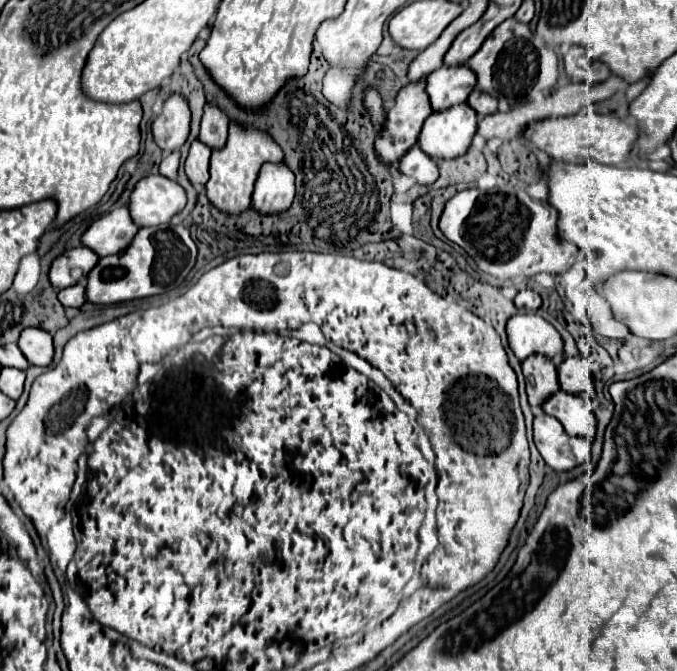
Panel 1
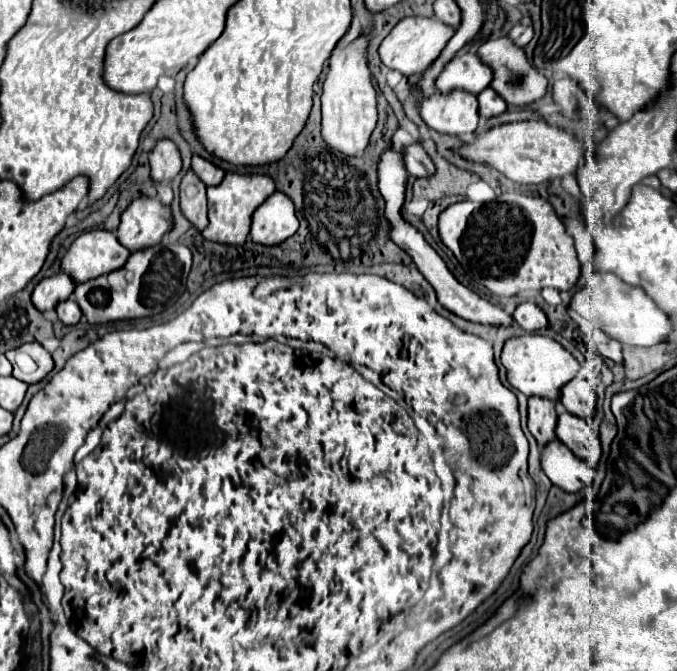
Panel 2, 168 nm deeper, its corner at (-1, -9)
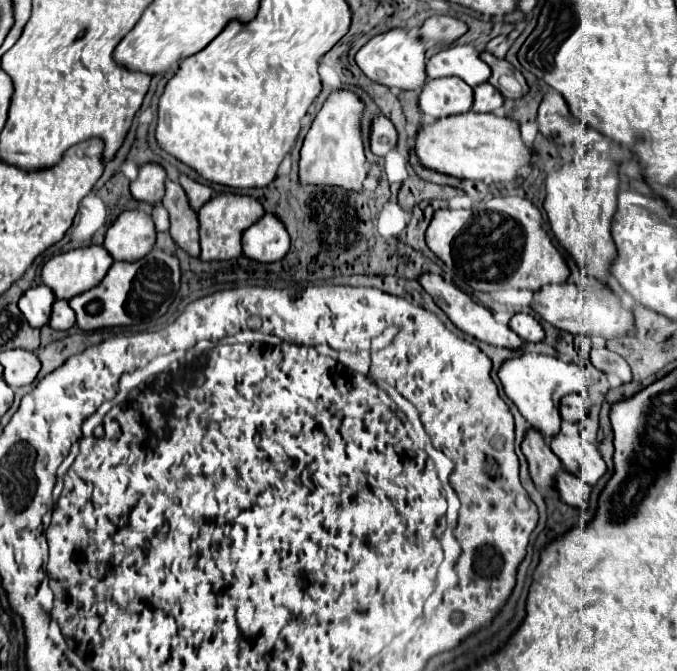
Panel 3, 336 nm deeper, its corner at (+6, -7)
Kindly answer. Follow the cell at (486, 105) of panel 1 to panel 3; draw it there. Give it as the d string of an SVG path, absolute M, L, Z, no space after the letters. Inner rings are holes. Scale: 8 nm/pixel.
M489 82L479 84L473 88L475 90L475 102L473 102L473 112L495 112L503 106L503 96L501 92L491 86Z

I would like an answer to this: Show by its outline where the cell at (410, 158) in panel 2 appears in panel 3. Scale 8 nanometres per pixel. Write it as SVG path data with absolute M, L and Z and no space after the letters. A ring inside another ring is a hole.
M375 116L371 122L371 136L369 146L371 152L377 156L385 156L397 142L397 130L385 116Z

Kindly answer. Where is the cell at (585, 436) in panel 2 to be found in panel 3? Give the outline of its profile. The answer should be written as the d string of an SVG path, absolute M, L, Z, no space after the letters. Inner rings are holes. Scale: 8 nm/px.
M557 434L551 442L551 450L561 460L567 472L575 474L589 486L595 486L599 478L607 472L607 464L603 462L597 446L589 444L579 436L573 438Z

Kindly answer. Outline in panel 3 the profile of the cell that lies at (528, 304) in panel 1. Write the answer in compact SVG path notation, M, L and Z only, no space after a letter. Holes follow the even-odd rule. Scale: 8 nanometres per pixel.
M523 312L515 314L515 316L511 318L509 326L511 326L511 330L513 330L517 336L521 336L525 342L541 342L541 340L545 338L545 332L543 332L539 320L533 318L531 314L523 314Z

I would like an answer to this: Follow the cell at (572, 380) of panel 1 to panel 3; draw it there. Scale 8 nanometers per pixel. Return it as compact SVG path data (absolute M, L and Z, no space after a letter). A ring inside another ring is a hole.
M569 394L561 398L559 412L565 422L579 422L585 416L585 400L579 394Z

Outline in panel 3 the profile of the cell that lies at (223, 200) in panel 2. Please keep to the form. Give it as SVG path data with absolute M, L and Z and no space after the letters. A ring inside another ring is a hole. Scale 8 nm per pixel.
M223 192L199 210L199 234L201 234L201 260L203 262L219 262L219 260L231 260L241 256L241 236L245 228L253 226L261 216L263 216L263 206L249 198L249 196L237 196Z

